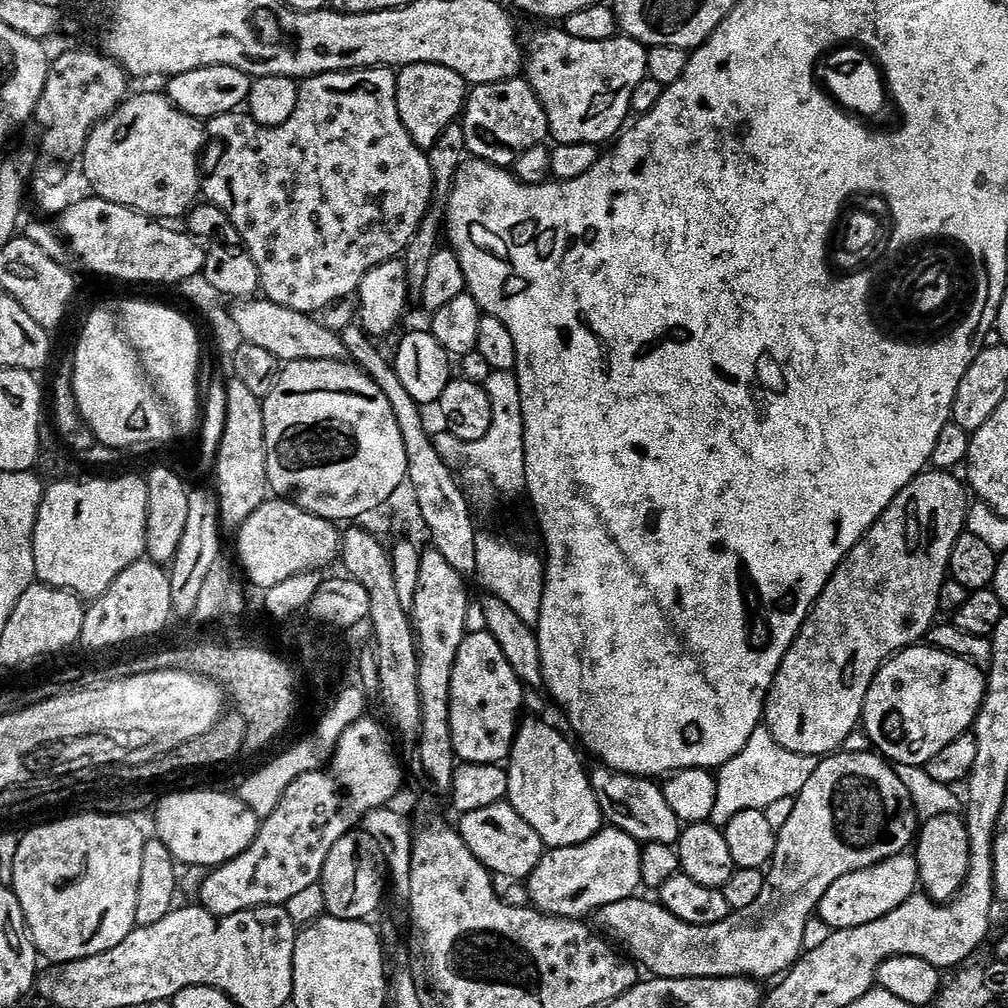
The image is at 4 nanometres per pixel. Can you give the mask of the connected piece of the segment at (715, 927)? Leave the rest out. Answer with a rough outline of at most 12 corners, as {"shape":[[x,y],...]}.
{"shape":[[875,751],[821,759],[764,892],[717,924],[633,898],[592,918],[661,980],[763,982],[843,875],[907,853],[916,806]]}

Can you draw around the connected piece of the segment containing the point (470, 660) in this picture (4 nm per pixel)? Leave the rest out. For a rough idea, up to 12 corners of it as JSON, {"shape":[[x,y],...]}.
{"shape":[[469,631],[452,671],[463,763],[512,754],[526,688],[502,646]]}

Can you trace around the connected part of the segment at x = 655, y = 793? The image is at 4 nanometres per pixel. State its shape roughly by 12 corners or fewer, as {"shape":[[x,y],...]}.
{"shape":[[603,766],[600,813],[641,846],[679,845],[680,819],[655,779]]}

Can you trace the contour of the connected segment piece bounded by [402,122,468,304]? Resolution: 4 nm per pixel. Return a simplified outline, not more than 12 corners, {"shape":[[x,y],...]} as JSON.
{"shape":[[455,122],[428,152],[432,202],[402,257],[408,299],[421,301],[456,176],[468,160]]}

